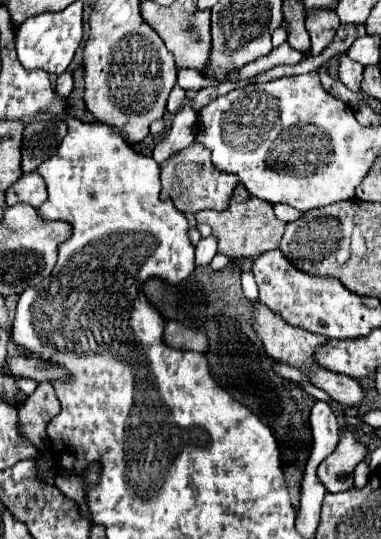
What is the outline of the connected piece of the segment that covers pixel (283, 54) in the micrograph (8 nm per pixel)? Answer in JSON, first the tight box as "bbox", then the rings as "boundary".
{"bbox":[229,42,305,82],"boundary":[[[285,42],[285,44],[281,44],[279,48],[275,48],[271,54],[267,54],[267,56],[255,60],[255,62],[251,62],[251,64],[247,64],[247,68],[243,68],[243,72],[231,76],[229,80],[231,80],[231,82],[237,82],[237,80],[243,80],[243,78],[251,78],[251,76],[255,76],[255,74],[259,74],[259,72],[263,72],[263,70],[273,68],[273,66],[279,66],[279,64],[299,64],[301,60],[305,60],[305,54],[293,50],[293,48]]]}

